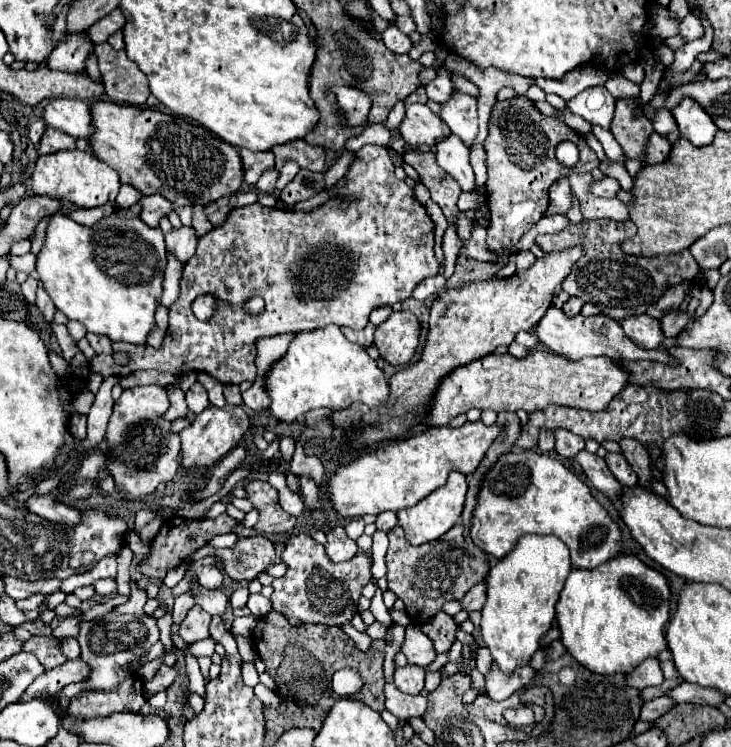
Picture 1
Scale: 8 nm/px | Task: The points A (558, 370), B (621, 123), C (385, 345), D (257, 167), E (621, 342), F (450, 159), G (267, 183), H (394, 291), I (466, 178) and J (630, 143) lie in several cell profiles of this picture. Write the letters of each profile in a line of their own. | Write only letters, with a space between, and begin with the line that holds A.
A
B J
C
D
E
F I
G
H

